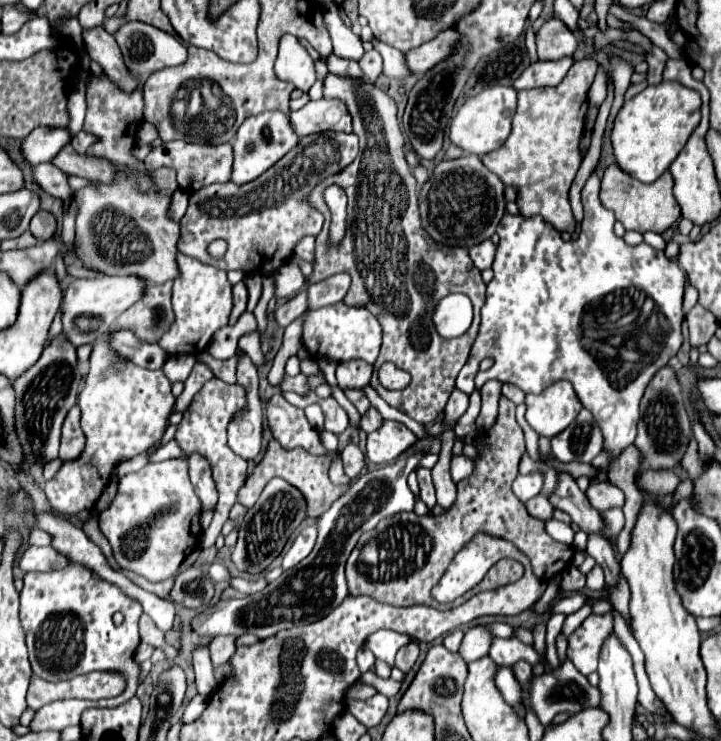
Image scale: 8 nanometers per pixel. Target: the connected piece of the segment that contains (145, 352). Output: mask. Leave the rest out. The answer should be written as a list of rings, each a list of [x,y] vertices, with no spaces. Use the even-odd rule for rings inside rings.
[[[127,329],[115,331],[111,335],[111,347],[115,351],[119,351],[121,355],[129,357],[135,365],[145,367],[145,369],[161,369],[165,365],[165,361],[169,359],[169,353],[163,351],[159,345],[141,341]]]

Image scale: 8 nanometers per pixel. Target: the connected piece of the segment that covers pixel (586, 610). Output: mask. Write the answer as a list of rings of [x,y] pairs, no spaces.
[[[583,605],[579,611],[567,615],[567,619],[565,619],[565,623],[563,623],[563,635],[569,637],[589,615],[591,615],[591,605]]]

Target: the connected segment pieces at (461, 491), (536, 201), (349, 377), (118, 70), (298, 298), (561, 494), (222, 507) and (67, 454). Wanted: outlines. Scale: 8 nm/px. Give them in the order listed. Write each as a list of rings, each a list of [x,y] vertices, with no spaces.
[[[501,397],[495,425],[487,431],[481,431],[481,435],[485,437],[485,443],[477,447],[479,457],[473,461],[475,469],[467,479],[457,483],[457,501],[447,513],[441,517],[399,513],[381,521],[373,531],[363,535],[363,541],[367,543],[367,567],[365,563],[359,565],[359,561],[363,561],[359,557],[363,545],[353,549],[345,565],[351,595],[369,595],[395,607],[429,605],[435,609],[445,609],[445,605],[431,601],[431,589],[439,583],[453,557],[477,533],[511,541],[521,553],[529,557],[535,575],[543,581],[553,579],[571,565],[575,553],[573,545],[565,545],[549,537],[545,531],[545,521],[531,517],[525,505],[511,491],[511,483],[519,473],[521,455],[525,453],[523,431],[515,421],[515,403],[507,397]]]
[[[585,57],[585,59],[573,63],[567,77],[557,87],[519,91],[517,93],[517,113],[513,117],[511,135],[497,151],[491,151],[481,157],[483,163],[487,165],[487,169],[493,171],[505,185],[515,185],[519,189],[517,205],[519,205],[519,211],[523,217],[541,215],[559,233],[563,233],[563,231],[573,233],[575,225],[577,225],[573,219],[573,213],[571,213],[571,205],[569,205],[569,187],[575,179],[579,165],[581,165],[579,139],[583,135],[583,119],[587,113],[587,91],[593,83],[597,67],[599,67],[599,63],[595,59]]]
[[[343,361],[337,365],[337,381],[341,389],[367,387],[371,381],[371,373],[373,373],[373,365],[365,361]]]
[[[103,25],[95,27],[95,29],[85,29],[83,31],[83,45],[87,55],[97,61],[103,71],[117,83],[121,85],[121,89],[135,89],[137,81],[135,77],[131,77],[131,73],[127,73],[127,67],[123,65],[123,57],[119,53],[119,45],[115,45],[115,39],[111,33],[107,33],[103,29]]]
[[[307,289],[299,291],[295,297],[287,299],[285,303],[281,303],[277,307],[277,313],[275,313],[275,321],[279,327],[287,327],[291,321],[295,321],[299,315],[303,315],[307,311]]]
[[[561,473],[559,475],[559,487],[557,491],[551,495],[551,503],[569,513],[573,523],[577,523],[581,527],[581,531],[585,533],[603,533],[603,517],[597,509],[591,507],[587,495],[577,487],[575,479],[569,473]]]
[[[209,379],[201,391],[193,397],[191,405],[187,407],[187,411],[183,413],[183,421],[177,425],[177,433],[175,439],[181,445],[183,453],[193,453],[199,451],[203,453],[211,465],[213,465],[213,473],[215,473],[215,483],[217,483],[217,491],[219,491],[219,501],[217,501],[217,511],[215,517],[207,529],[207,547],[215,545],[215,539],[221,533],[223,523],[229,517],[231,507],[235,505],[237,499],[237,491],[241,489],[241,485],[245,483],[247,477],[247,461],[239,455],[235,455],[225,439],[217,439],[217,431],[227,431],[227,421],[231,421],[231,417],[243,409],[243,387],[241,385],[227,385],[219,379]]]
[[[73,407],[67,413],[67,419],[63,423],[59,459],[71,461],[71,459],[79,457],[81,451],[83,451],[83,431],[81,431],[81,425],[79,425],[79,407]]]

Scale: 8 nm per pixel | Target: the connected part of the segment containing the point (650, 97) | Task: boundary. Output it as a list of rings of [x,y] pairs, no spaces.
[[[675,81],[649,85],[633,99],[627,99],[617,113],[611,133],[615,163],[641,183],[653,183],[659,179],[677,159],[679,151],[685,147],[689,135],[699,123],[699,105],[699,93]]]

